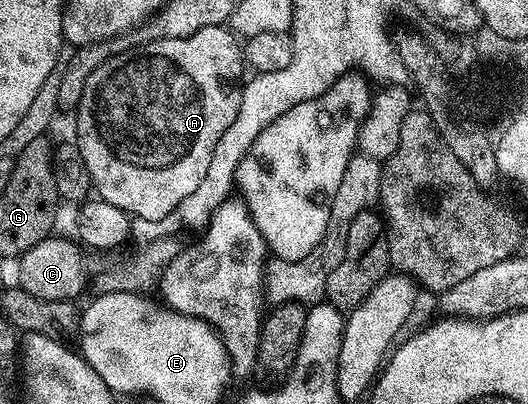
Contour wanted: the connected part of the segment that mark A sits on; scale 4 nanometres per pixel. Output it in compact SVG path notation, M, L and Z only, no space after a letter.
M224 25L202 27L202 31L194 31L194 35L190 35L189 37L179 37L178 39L162 39L160 37L157 41L145 40L143 44L138 46L137 49L128 49L125 53L118 54L117 57L116 54L109 56L108 61L102 63L102 67L98 67L98 71L94 71L94 75L90 75L90 79L86 79L86 91L82 91L82 99L74 110L74 117L76 117L76 140L74 140L74 145L79 150L81 159L85 161L86 171L89 172L89 177L92 180L91 188L99 200L120 208L122 212L128 214L132 219L166 219L166 215L175 213L176 208L182 203L182 199L186 199L186 195L192 194L198 188L198 183L202 183L202 178L206 176L206 171L210 167L210 155L214 155L214 147L218 147L218 139L222 139L222 135L226 132L226 127L230 127L230 123L234 123L234 119L238 115L238 107L240 106L240 91L242 88L242 76L240 77L240 72L245 72L246 62L241 42L238 40L236 34L232 32L231 28Z

